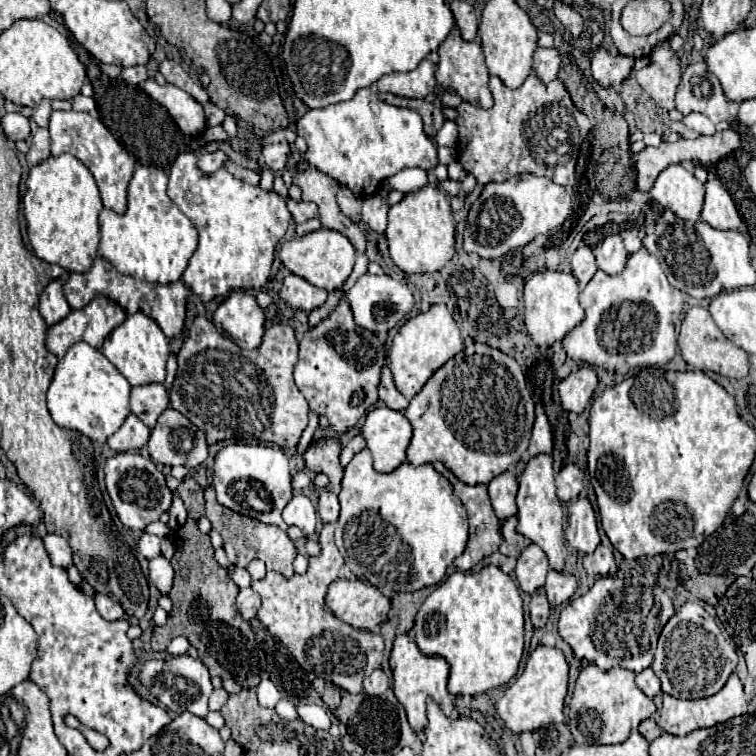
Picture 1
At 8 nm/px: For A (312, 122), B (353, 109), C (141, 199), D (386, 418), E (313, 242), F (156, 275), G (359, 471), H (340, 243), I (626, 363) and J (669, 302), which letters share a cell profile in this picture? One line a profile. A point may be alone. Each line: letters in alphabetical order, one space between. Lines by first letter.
A B
C F
D
E H
G
I J

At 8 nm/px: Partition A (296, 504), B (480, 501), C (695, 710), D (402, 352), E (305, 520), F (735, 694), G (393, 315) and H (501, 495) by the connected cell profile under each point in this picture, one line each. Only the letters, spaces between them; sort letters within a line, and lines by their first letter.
A E
B
C F
D
G
H

